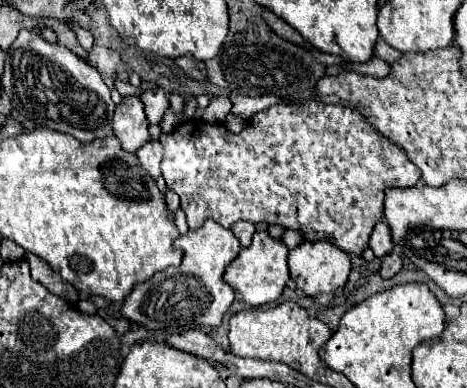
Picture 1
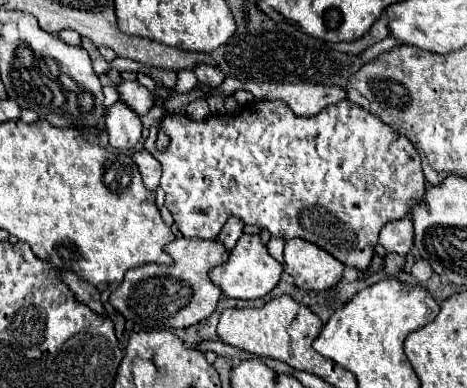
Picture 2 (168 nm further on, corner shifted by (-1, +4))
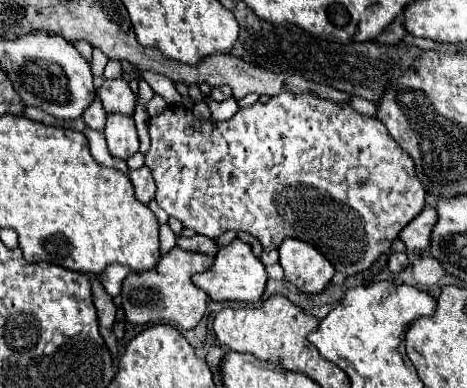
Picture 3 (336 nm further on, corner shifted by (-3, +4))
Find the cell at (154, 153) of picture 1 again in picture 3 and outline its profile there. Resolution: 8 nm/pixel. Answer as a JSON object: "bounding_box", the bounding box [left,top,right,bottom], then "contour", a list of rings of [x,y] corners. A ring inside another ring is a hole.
{"bounding_box":[128,166,156,204],"contour":[[[142,166],[134,172],[128,174],[132,184],[134,184],[134,190],[136,190],[136,198],[142,202],[142,204],[148,204],[154,194],[156,194],[156,182],[154,182],[154,176],[150,174],[150,168],[148,166]]]}

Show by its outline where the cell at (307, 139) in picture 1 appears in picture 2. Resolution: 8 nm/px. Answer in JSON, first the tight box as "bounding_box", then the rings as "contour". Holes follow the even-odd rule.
{"bounding_box":[144,100,426,270],"contour":[[[256,100],[248,106],[244,106],[238,114],[218,114],[218,116],[208,116],[202,122],[194,122],[190,120],[186,114],[166,114],[160,120],[160,126],[152,126],[150,128],[150,136],[144,142],[144,150],[152,152],[152,156],[156,156],[156,160],[160,160],[162,166],[162,178],[160,178],[160,188],[164,190],[164,206],[170,210],[170,214],[174,216],[174,222],[180,230],[182,236],[186,238],[202,238],[202,240],[212,240],[218,236],[218,232],[222,230],[222,226],[226,224],[226,220],[230,216],[236,216],[238,220],[242,220],[246,226],[254,224],[258,228],[266,228],[270,232],[272,238],[302,238],[308,240],[320,248],[324,248],[328,254],[332,254],[336,260],[340,260],[344,266],[352,266],[358,270],[366,270],[372,262],[374,256],[374,246],[378,242],[378,232],[386,222],[404,218],[412,212],[412,208],[422,200],[424,192],[426,192],[426,182],[424,182],[424,172],[422,172],[422,162],[420,156],[416,152],[416,148],[412,146],[412,142],[408,142],[408,138],[404,138],[402,134],[398,134],[396,130],[392,130],[390,126],[386,126],[378,116],[372,116],[370,112],[366,112],[364,108],[344,100],[332,106],[326,106],[320,114],[304,118],[304,116],[296,116],[290,106],[282,100]],[[158,130],[164,130],[170,138],[170,144],[164,152],[156,150],[156,134]]]}

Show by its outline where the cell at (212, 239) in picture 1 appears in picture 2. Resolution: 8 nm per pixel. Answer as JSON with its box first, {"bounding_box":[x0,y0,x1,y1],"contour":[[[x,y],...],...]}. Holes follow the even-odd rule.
{"bounding_box":[110,236,228,330],"contour":[[[180,236],[170,242],[164,252],[172,256],[172,266],[142,264],[134,270],[128,270],[122,284],[112,290],[110,304],[126,320],[138,322],[148,330],[188,328],[206,320],[216,310],[216,304],[222,296],[222,290],[210,282],[208,270],[228,260],[226,248],[222,248],[222,244],[216,240],[190,240]]]}

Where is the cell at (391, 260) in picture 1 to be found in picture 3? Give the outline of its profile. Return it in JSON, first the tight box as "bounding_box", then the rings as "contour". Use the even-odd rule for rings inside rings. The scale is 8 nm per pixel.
{"bounding_box":[388,252,408,274],"contour":[[[390,252],[390,258],[388,258],[388,268],[390,268],[390,272],[398,274],[398,272],[402,272],[406,266],[408,266],[408,258],[406,258],[404,252],[402,252],[402,254]]]}

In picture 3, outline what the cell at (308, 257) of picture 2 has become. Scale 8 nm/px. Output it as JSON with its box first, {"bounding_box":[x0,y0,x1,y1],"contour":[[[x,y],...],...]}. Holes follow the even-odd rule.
{"bounding_box":[278,240,336,294],"contour":[[[284,240],[278,252],[286,280],[304,294],[322,292],[336,272],[314,246],[302,240]]]}

